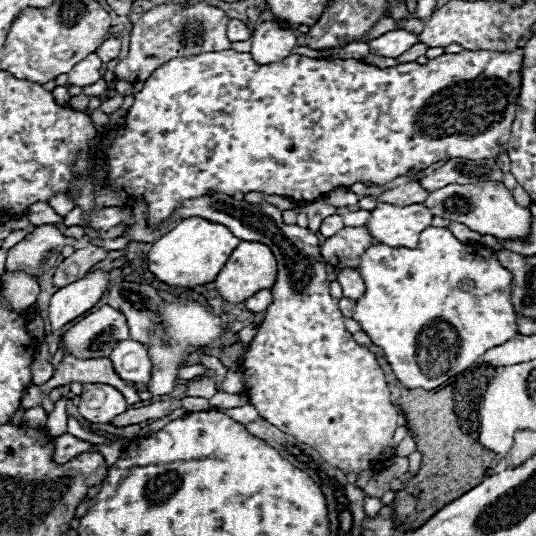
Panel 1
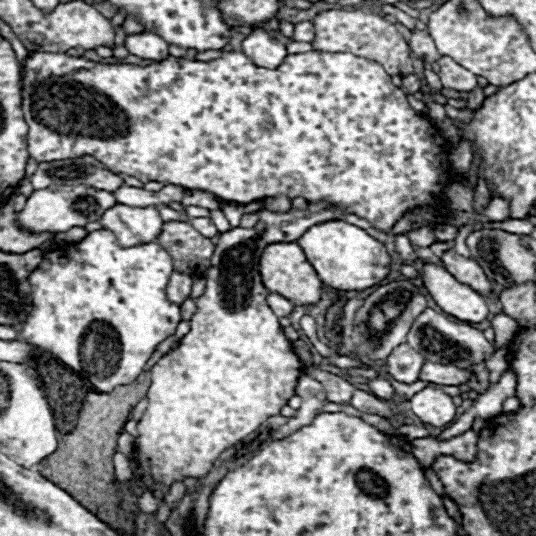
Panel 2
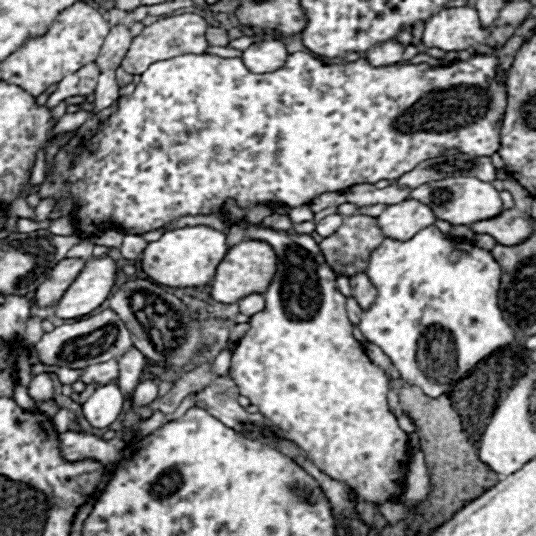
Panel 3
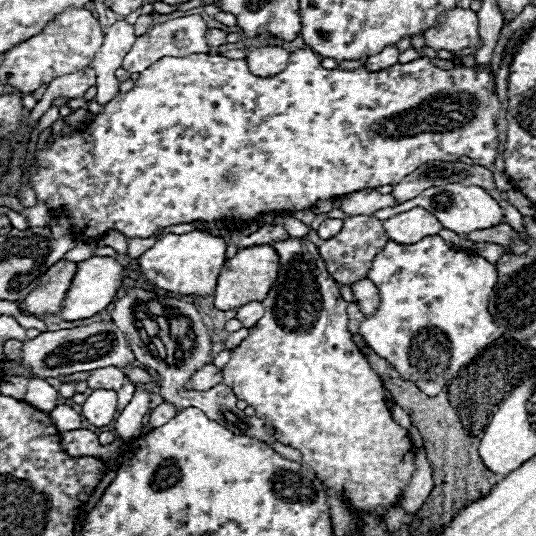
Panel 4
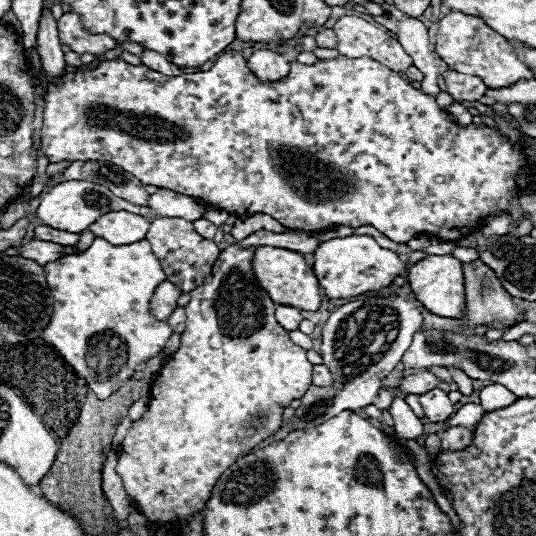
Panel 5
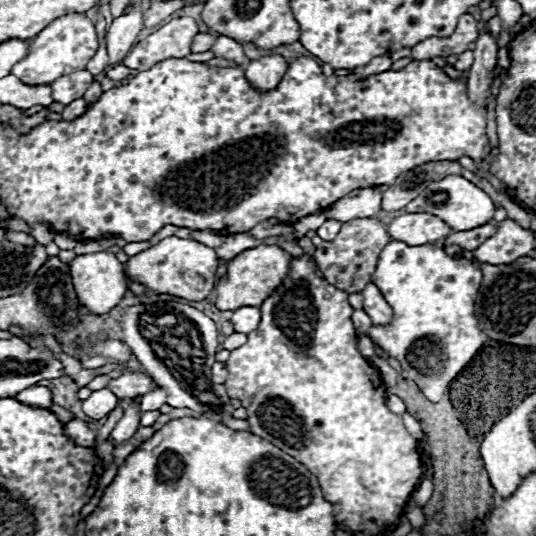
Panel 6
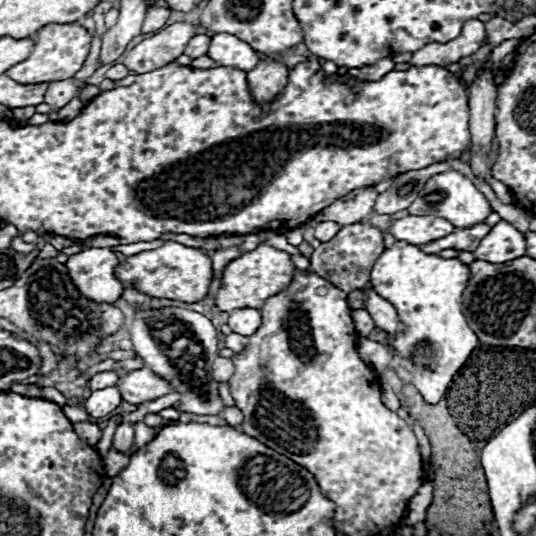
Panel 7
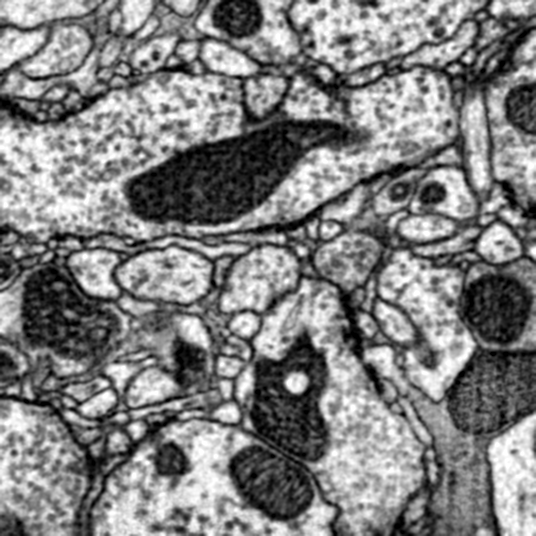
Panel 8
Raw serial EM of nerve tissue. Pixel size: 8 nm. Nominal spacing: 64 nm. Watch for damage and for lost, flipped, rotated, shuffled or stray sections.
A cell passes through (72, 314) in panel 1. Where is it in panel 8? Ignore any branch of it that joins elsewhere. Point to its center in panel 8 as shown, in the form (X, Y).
(94, 269)

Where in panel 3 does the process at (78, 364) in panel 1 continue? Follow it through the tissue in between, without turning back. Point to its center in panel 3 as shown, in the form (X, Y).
(107, 371)

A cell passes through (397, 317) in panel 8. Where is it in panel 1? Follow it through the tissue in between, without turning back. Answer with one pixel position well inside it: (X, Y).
(353, 286)

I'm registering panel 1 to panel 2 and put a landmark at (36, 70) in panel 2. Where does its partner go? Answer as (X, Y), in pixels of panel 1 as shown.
(499, 70)

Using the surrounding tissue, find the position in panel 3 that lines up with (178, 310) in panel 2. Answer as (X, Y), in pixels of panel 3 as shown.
(360, 310)

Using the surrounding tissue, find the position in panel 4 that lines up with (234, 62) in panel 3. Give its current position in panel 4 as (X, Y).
(240, 61)

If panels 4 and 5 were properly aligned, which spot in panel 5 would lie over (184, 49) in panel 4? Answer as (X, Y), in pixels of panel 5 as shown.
(351, 49)

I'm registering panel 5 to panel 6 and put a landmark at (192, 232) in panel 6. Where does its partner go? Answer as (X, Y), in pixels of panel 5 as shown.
(343, 232)

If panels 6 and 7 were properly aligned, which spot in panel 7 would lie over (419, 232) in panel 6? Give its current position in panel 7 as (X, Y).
(418, 232)

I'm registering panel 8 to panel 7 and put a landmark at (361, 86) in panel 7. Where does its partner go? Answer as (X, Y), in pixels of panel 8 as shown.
(358, 88)

